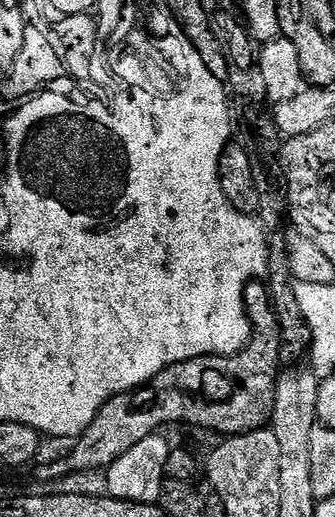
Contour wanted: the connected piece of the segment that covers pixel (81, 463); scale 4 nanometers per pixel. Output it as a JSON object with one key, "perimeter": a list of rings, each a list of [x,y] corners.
{"perimeter":[[[263,280],[250,281],[244,289],[244,311],[250,336],[240,352],[233,357],[195,357],[182,363],[174,363],[164,368],[153,381],[141,385],[131,393],[123,393],[111,397],[98,415],[94,415],[94,423],[86,427],[86,431],[75,438],[72,454],[65,461],[52,461],[37,471],[40,481],[56,481],[67,473],[92,473],[95,469],[107,470],[134,443],[142,443],[142,439],[153,436],[163,425],[197,425],[200,429],[213,429],[216,433],[224,433],[228,437],[237,437],[239,433],[249,433],[255,429],[263,429],[272,420],[274,399],[276,398],[276,379],[282,369],[280,359],[280,321],[272,309],[272,296],[268,294],[268,286]]]}

